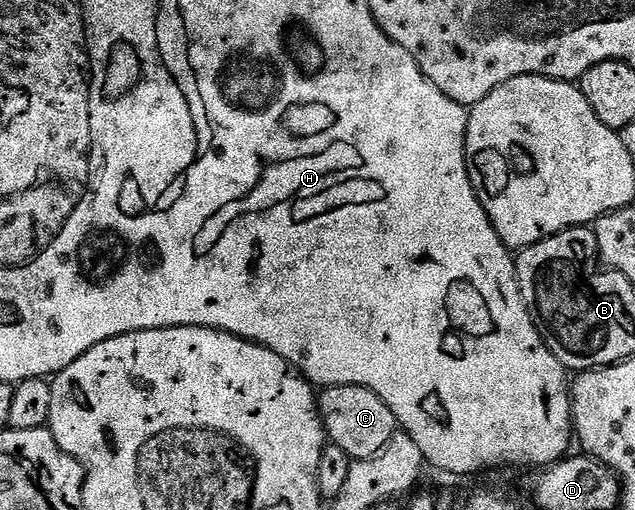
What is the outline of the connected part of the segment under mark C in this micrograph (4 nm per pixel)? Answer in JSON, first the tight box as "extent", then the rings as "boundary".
{"extent":[317,387,399,460],"boundary":[[[363,387],[324,389],[317,403],[328,441],[345,450],[347,456],[354,460],[364,460],[377,454],[399,428],[389,406],[373,390]]]}

